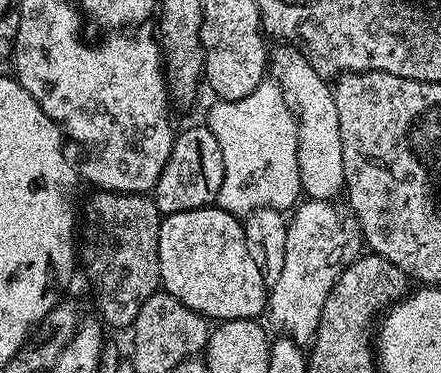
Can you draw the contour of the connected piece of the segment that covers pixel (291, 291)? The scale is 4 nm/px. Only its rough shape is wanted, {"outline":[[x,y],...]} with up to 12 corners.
{"outline":[[328,200],[291,211],[268,295],[281,335],[316,337],[322,304],[362,253],[356,219]]}

